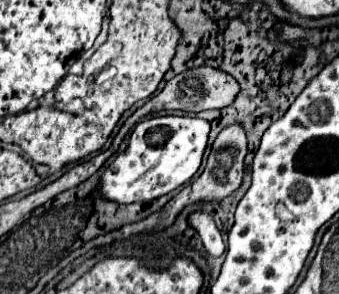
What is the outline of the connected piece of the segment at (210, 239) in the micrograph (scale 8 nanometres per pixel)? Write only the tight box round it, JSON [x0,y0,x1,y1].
[190,209,226,257]

